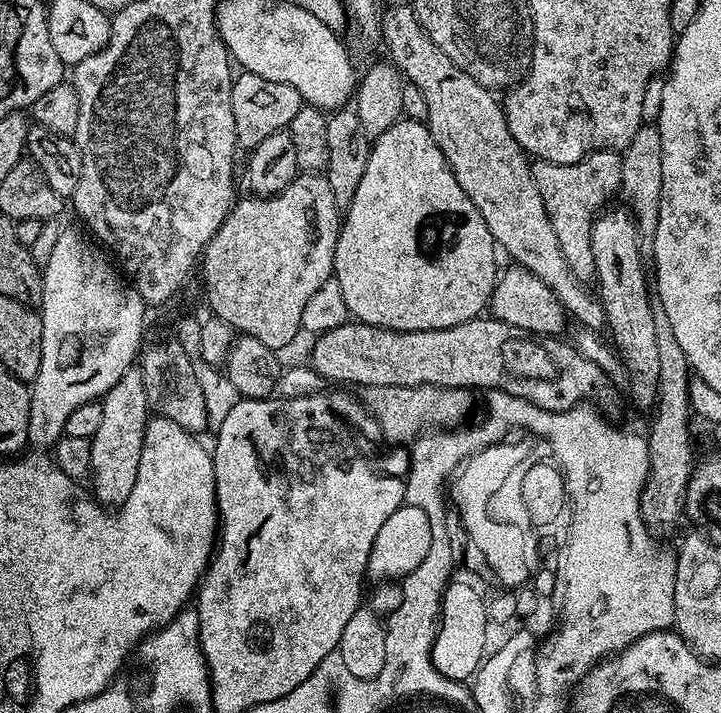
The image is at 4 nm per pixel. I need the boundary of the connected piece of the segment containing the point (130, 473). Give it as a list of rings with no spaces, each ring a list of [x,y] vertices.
[[[139,367],[128,368],[117,384],[103,395],[100,405],[102,423],[98,425],[98,434],[94,434],[90,441],[90,481],[93,484],[90,492],[101,505],[118,506],[128,497],[130,490],[134,490],[138,462],[142,462],[142,442],[150,419],[144,375]]]

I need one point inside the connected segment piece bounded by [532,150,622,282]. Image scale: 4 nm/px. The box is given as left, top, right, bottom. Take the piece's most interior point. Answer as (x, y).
(574, 194)

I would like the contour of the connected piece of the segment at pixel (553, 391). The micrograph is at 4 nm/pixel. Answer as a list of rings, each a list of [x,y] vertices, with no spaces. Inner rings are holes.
[[[484,319],[467,320],[442,330],[409,332],[349,322],[321,332],[313,339],[316,341],[312,344],[310,367],[323,381],[334,380],[338,386],[361,384],[364,390],[423,384],[469,390],[484,388],[508,392],[551,412],[561,412],[591,400],[601,409],[615,402],[617,389],[608,375],[581,354],[575,343],[563,344],[560,338],[510,334],[506,322]]]

